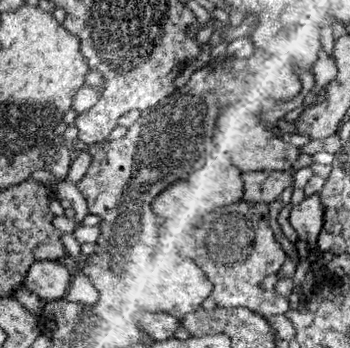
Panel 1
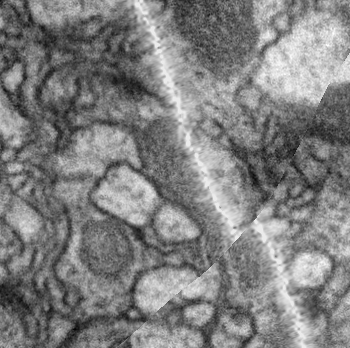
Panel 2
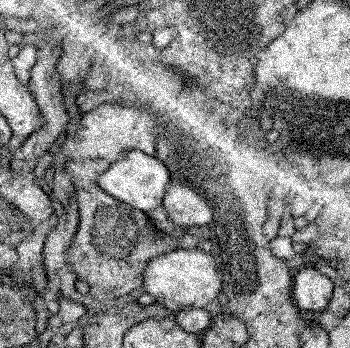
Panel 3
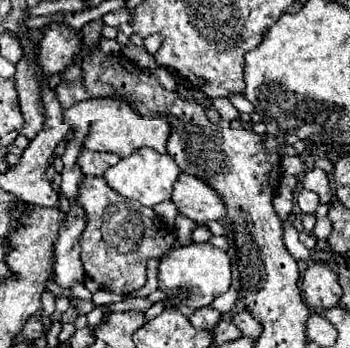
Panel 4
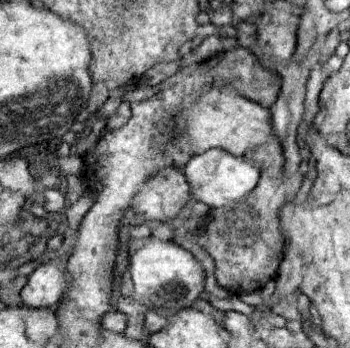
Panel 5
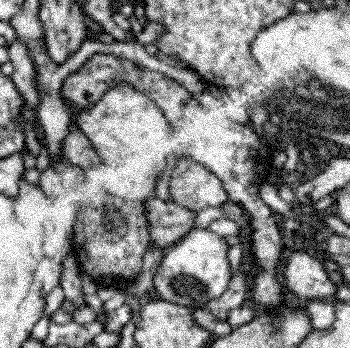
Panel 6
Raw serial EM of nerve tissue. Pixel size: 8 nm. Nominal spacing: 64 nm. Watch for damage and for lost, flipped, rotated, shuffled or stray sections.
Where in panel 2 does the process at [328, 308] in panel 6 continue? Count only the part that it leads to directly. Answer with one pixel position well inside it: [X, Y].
[313, 327]

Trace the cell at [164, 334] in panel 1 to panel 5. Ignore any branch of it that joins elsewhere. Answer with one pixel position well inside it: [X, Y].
[154, 322]

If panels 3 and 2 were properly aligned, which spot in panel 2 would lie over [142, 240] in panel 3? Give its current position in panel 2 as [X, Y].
[132, 255]

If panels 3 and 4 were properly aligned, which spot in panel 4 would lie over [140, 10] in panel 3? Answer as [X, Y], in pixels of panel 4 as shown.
[131, 13]

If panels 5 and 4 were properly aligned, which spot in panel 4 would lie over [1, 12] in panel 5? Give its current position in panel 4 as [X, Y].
[334, 12]

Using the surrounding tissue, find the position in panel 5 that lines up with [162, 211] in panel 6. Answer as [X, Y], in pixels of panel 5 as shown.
[194, 216]

